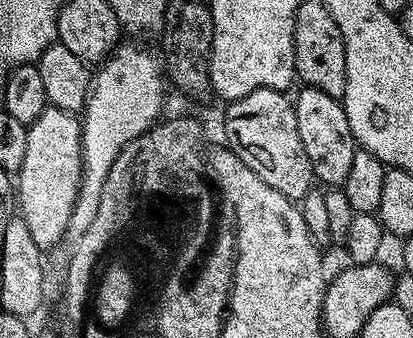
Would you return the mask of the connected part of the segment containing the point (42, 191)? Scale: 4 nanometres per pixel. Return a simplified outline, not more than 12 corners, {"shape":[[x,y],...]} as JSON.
{"shape":[[48,105],[27,126],[16,207],[36,245],[71,230],[82,124]]}

